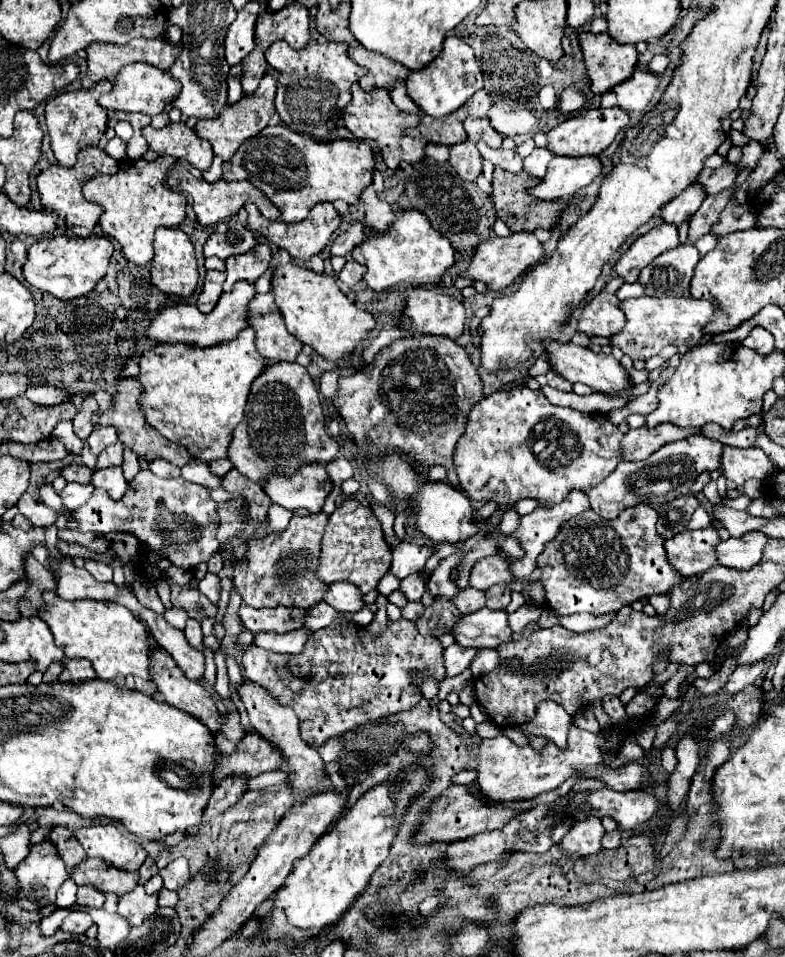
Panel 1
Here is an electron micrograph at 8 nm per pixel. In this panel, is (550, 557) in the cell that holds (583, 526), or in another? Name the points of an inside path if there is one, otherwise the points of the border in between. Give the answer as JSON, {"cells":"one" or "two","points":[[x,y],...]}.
{"cells":"one","points":[[561,538]]}

